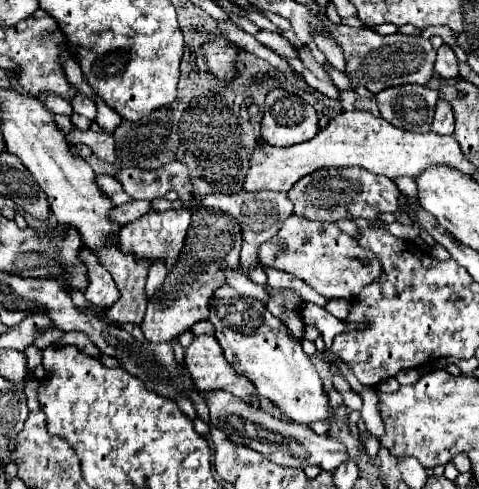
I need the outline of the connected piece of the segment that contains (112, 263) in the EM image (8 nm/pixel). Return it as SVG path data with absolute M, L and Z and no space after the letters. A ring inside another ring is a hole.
M110 244L106 246L106 252L102 252L102 264L106 264L110 274L114 276L114 282L118 284L118 290L122 292L120 300L106 310L106 316L122 324L140 324L146 310L146 264L138 264L134 256L126 256L124 252L110 248Z

